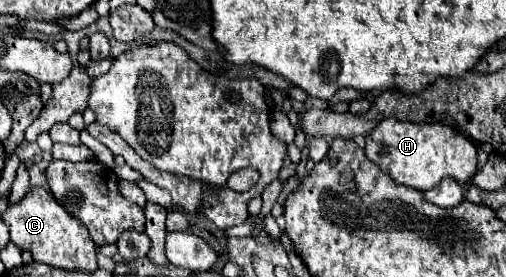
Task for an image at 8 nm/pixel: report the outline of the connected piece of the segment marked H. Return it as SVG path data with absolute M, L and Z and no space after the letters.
M394 117L378 123L372 133L366 135L364 153L382 171L386 171L396 183L414 187L418 191L428 191L436 187L444 177L454 177L466 183L476 173L476 147L458 135L452 127L442 123L412 123L398 121Z

